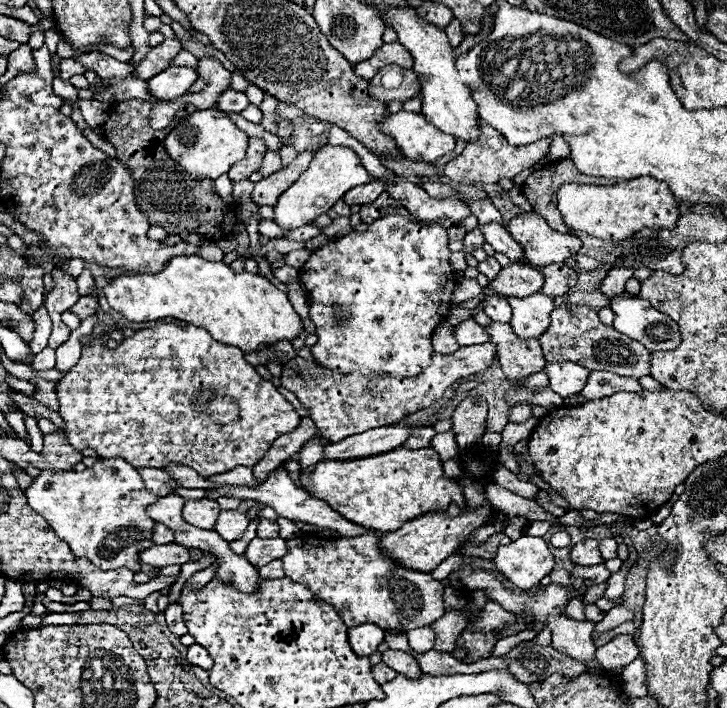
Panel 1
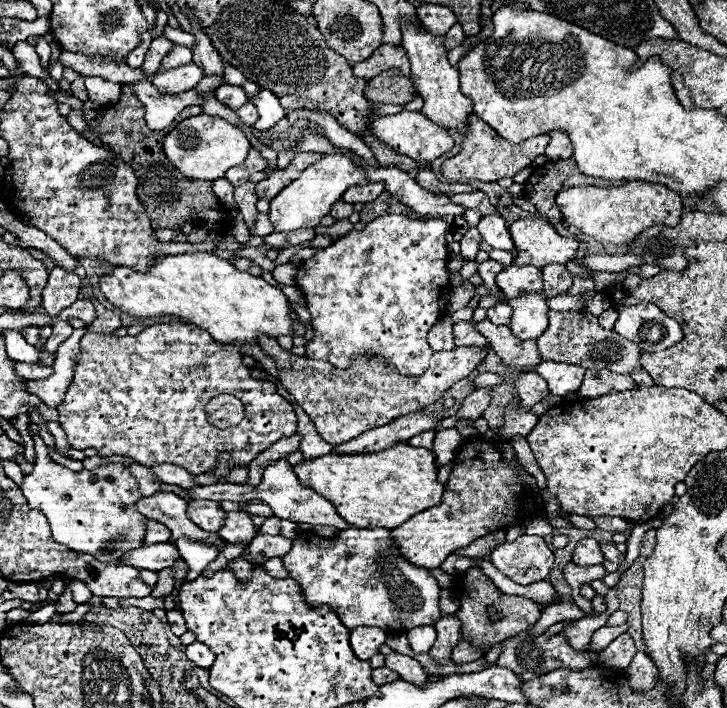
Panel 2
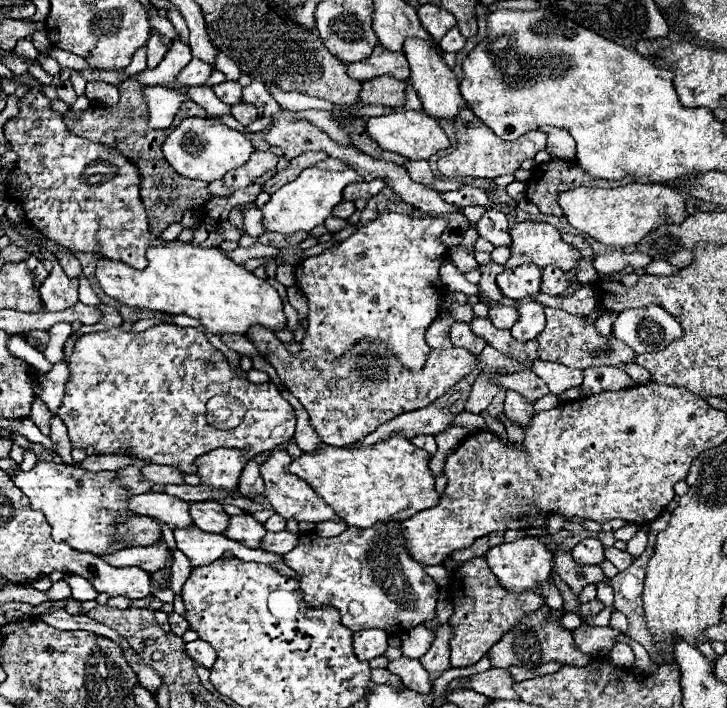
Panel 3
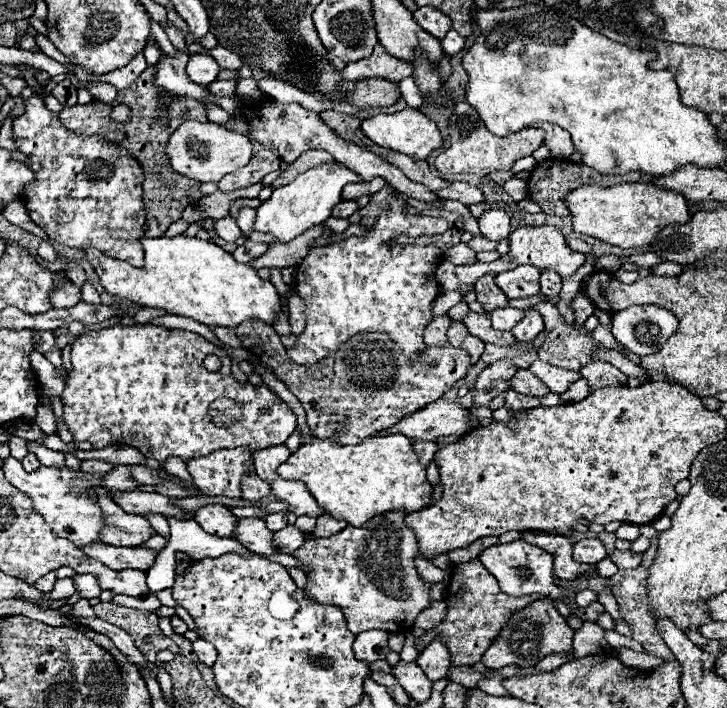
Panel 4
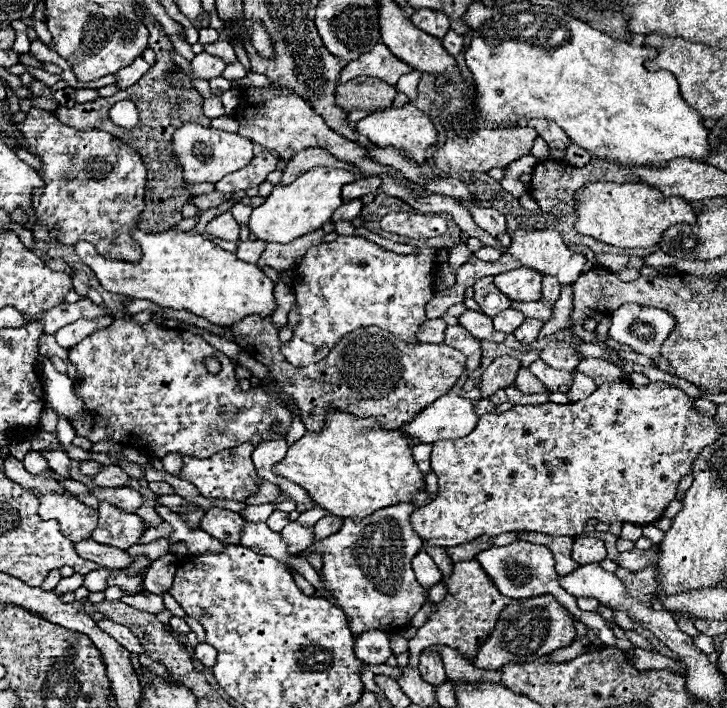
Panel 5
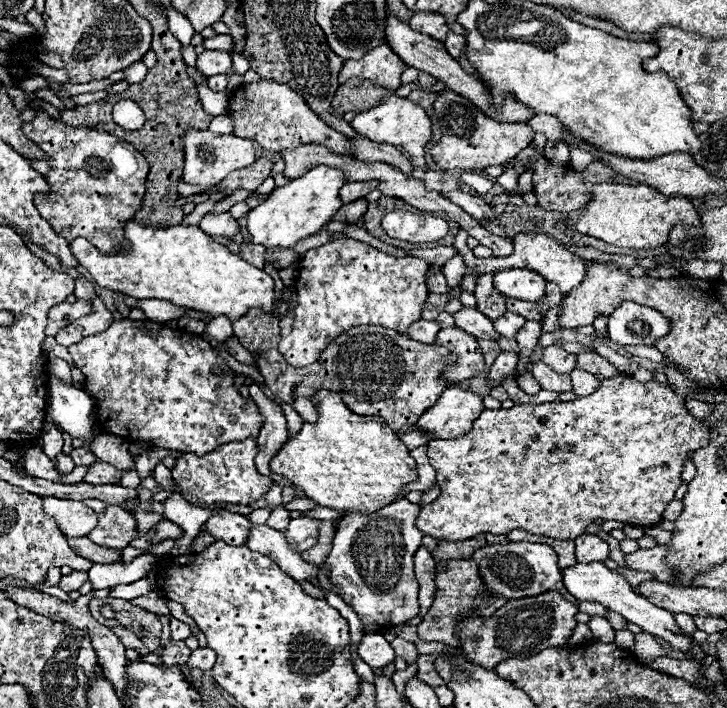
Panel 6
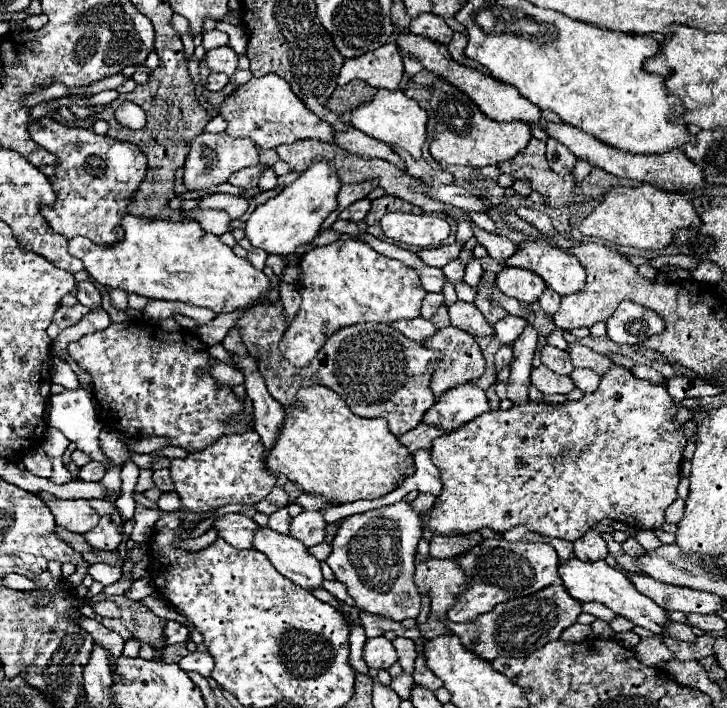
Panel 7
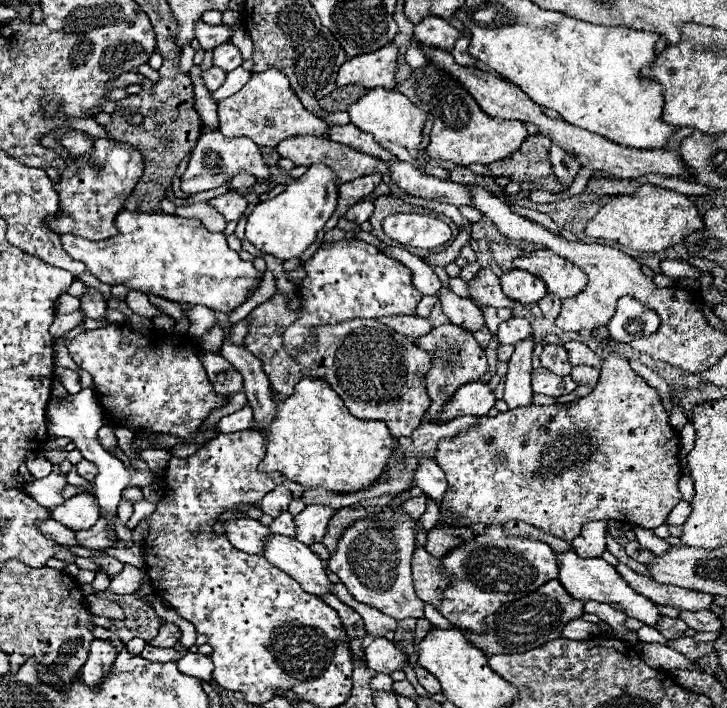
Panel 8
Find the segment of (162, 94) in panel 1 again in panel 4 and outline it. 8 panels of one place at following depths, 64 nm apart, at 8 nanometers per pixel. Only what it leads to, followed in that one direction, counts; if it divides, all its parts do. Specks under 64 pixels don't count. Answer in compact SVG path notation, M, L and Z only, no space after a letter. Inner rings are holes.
M194 54L186 68L188 80L194 84L204 84L204 86L208 86L208 82L212 82L218 72L220 72L220 68L218 68L216 60L206 54Z

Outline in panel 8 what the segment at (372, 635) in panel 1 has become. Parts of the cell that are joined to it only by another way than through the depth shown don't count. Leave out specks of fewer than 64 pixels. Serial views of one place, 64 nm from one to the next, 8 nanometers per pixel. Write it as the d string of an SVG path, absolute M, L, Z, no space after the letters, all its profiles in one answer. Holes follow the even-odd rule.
M374 638L366 648L364 648L364 662L368 668L390 674L394 670L402 670L406 656L394 646L392 640L386 638Z

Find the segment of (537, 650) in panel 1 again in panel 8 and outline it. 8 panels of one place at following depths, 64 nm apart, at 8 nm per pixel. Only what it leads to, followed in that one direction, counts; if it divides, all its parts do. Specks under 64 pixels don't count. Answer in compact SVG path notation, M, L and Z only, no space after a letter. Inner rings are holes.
M552 580L524 598L500 606L500 610L496 610L486 618L484 634L474 634L470 630L464 630L464 634L468 634L468 640L474 646L480 646L480 650L484 650L488 658L492 654L520 654L524 650L532 650L536 646L560 638L562 628L568 622L580 618L582 614L584 614L584 602L572 598L558 580ZM426 604L424 606L424 616L430 620L430 624L434 624L434 626L452 626L452 622L450 620L446 620L434 606L430 606L430 604Z

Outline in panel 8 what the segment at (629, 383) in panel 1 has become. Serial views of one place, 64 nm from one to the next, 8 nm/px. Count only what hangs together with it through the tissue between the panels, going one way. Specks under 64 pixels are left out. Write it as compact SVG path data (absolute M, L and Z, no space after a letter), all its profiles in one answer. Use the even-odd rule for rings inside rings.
M572 340L572 342L566 342L564 348L568 350L568 356L570 356L570 364L572 364L572 366L586 364L586 366L592 366L592 368L600 370L602 364L604 364L604 360L602 360L596 352L592 352L586 344L582 344L582 342Z

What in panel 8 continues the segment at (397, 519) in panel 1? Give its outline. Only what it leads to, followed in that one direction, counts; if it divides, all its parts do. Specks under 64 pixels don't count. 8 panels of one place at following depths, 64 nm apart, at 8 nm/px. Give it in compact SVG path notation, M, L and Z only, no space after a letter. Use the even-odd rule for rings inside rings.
M304 378L296 384L294 394L286 400L274 396L278 404L278 414L266 430L266 458L260 462L260 470L264 472L282 472L292 482L302 484L306 490L324 488L332 492L356 492L364 490L364 486L372 486L372 482L380 480L380 474L388 470L388 458L394 448L398 448L398 440L390 440L390 430L382 420L358 420L348 412L342 398L322 380Z

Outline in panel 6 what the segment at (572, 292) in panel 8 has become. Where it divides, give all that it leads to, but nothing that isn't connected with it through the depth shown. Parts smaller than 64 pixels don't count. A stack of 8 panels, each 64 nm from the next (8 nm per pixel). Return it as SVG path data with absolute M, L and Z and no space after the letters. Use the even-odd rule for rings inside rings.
M464 230L458 232L456 236L456 242L454 242L454 248L456 250L462 250L464 254L464 262L466 262L466 276L468 274L474 274L474 276L482 276L482 274L496 274L504 268L528 268L528 270L534 270L538 274L542 274L546 280L558 284L558 288L562 290L562 294L568 294L572 292L584 278L586 274L586 264L580 256L572 254L566 246L562 246L554 236L546 234L546 232L530 232L530 234L516 234L512 238L512 244L514 244L514 252L508 256L508 258L476 258L472 254L472 250L466 246L464 242L464 236L468 236Z

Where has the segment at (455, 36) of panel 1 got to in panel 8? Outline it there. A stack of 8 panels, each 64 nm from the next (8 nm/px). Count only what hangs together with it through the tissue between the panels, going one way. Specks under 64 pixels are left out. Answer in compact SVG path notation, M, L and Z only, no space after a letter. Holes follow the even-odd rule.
M460 36L460 38L456 40L452 52L450 52L460 66L474 66L474 62L476 62L476 58L472 58L472 56L468 54L468 44L470 44L470 38L468 38L468 36Z

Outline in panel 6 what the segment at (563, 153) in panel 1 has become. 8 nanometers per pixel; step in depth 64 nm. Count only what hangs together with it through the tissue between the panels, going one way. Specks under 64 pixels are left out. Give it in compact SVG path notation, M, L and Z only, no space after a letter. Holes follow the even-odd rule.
M542 114L542 116L534 116L528 120L528 126L532 126L536 132L542 132L548 140L554 142L564 142L564 126L560 126L560 122L556 122L556 118Z

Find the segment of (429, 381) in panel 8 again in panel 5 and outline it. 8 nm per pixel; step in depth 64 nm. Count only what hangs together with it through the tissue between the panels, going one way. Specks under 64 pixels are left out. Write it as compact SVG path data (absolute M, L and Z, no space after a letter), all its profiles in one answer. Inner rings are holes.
M460 324L448 326L448 330L444 334L444 344L452 346L452 348L456 348L468 356L466 372L472 372L480 366L480 358L482 358L480 340L476 340L468 330L464 330L464 326L460 326Z

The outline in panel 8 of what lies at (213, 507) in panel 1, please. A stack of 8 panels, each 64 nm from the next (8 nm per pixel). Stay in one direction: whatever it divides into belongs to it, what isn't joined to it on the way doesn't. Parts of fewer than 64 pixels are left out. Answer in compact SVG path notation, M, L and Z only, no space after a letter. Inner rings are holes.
M230 518L224 522L224 536L246 554L262 554L262 540L268 534L270 530L252 518Z

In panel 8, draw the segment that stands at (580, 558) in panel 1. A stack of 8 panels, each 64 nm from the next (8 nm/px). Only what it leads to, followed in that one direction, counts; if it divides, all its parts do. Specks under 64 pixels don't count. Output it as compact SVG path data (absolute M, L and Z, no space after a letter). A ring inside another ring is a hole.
M588 522L582 526L580 536L572 540L572 548L580 558L596 558L606 550L606 522Z

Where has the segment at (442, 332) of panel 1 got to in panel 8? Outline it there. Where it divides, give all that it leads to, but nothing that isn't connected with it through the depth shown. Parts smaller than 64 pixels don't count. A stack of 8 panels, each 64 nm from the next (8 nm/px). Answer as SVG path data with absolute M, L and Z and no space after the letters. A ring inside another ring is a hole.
M388 316L388 318L378 318L378 322L390 326L392 330L408 336L408 338L420 338L420 334L428 334L432 326L428 324L426 318L418 316Z

